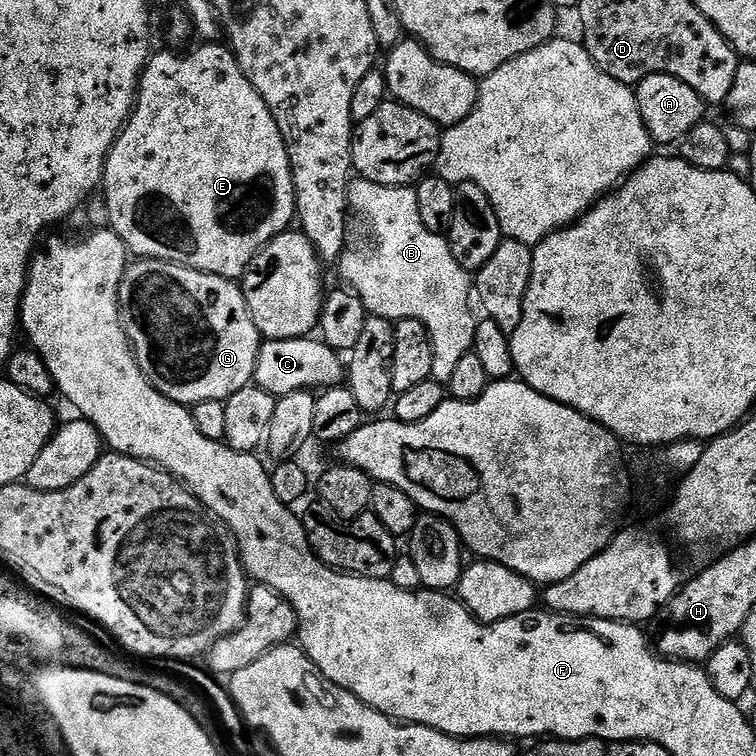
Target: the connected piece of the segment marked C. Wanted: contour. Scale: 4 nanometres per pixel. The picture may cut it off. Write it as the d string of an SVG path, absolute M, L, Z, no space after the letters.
M323 339L264 340L260 345L254 384L274 397L279 398L305 390L335 388L343 385L345 380L346 364L341 353L324 343Z

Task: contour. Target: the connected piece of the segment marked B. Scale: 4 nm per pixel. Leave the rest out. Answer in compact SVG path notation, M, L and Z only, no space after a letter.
M359 178L351 181L348 189L348 202L353 213L356 212L364 219L364 224L368 227L368 232L372 235L372 245L369 248L360 248L357 252L353 250L345 251L344 255L338 261L338 269L344 275L344 280L349 289L355 292L357 296L362 298L362 302L366 306L366 310L374 316L381 316L390 321L398 320L417 320L422 322L422 326L426 326L426 330L432 339L434 346L434 370L432 371L432 379L439 382L439 384L447 385L448 380L453 376L454 369L458 367L458 362L462 358L466 358L466 354L472 351L474 346L474 338L476 337L476 326L478 323L477 317L472 317L472 304L474 300L474 280L473 277L464 269L458 262L458 258L454 258L454 254L450 250L447 239L444 236L434 234L430 230L426 230L426 225L422 222L422 214L418 214L418 198L416 197L415 187L405 186L403 188L395 188L394 186L382 186L378 182L370 182L369 180L362 180Z

